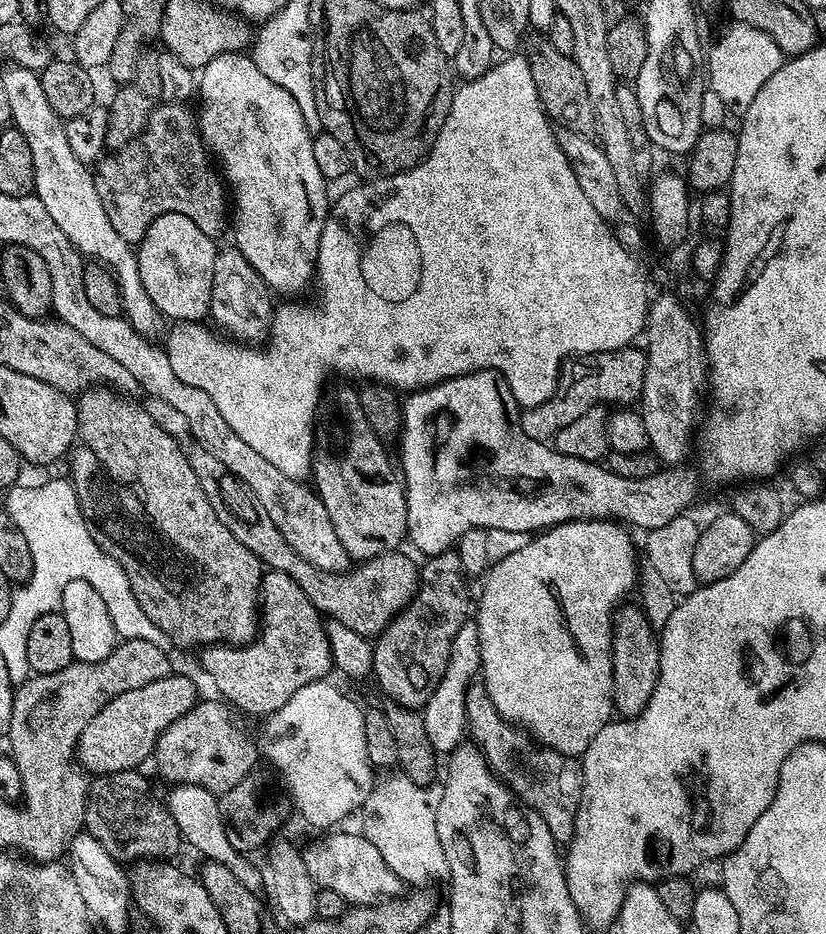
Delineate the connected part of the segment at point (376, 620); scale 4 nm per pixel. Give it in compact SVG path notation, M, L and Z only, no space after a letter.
M385 550L343 572L333 572L331 576L312 576L312 596L316 596L320 604L324 604L324 596L328 596L328 604L336 608L335 619L344 624L356 626L359 620L369 620L372 624L384 626L411 602L420 586L420 573L418 564L416 568L415 562L406 553Z

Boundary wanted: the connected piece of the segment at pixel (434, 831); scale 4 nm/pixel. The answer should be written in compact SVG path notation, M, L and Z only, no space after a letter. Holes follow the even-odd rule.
M394 776L382 784L380 782L369 796L368 804L372 808L377 826L394 848L390 852L392 859L389 864L395 870L396 876L403 883L410 882L411 887L422 888L438 876L447 875L447 848L441 832L438 832L439 815L428 792L430 790L411 777L404 776ZM416 828L420 828L420 832L416 832ZM424 840L428 840L428 844L424 844Z

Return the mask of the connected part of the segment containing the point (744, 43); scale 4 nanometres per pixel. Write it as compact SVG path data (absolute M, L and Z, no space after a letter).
M732 22L732 25L717 38L711 41L706 52L706 80L720 96L725 96L734 104L747 106L754 102L758 90L771 78L782 63L781 45L769 32L743 22Z

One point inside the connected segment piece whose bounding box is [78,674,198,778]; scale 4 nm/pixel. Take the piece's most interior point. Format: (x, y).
(126, 731)

